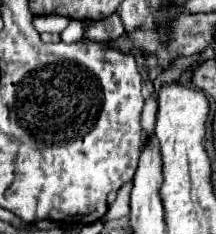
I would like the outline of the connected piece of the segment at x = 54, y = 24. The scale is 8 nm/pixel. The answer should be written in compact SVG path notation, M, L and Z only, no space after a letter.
M34 16L34 28L38 32L56 32L60 34L66 26L68 26L70 18L64 18L64 16Z

